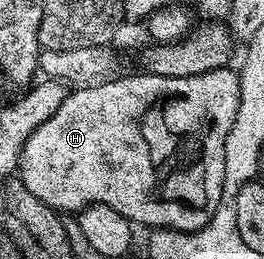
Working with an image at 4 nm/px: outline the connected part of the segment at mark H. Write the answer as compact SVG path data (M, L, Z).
M230 67L212 69L208 73L196 73L192 77L160 77L149 73L142 75L123 74L110 83L90 88L71 90L65 101L55 111L49 112L34 128L28 141L22 147L22 155L18 159L17 178L35 197L40 197L44 205L48 205L59 213L79 213L90 204L99 203L122 214L130 224L145 229L165 229L168 231L198 231L216 213L216 205L220 205L220 197L224 189L224 145L228 141L228 133L238 116L242 104L242 81L237 70Z

